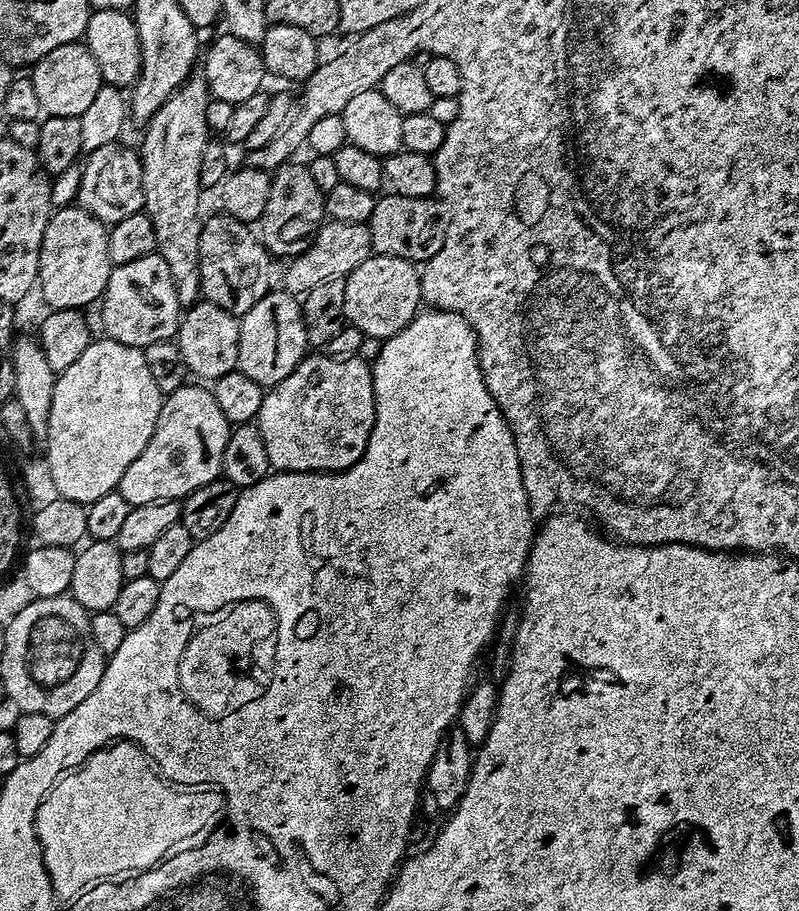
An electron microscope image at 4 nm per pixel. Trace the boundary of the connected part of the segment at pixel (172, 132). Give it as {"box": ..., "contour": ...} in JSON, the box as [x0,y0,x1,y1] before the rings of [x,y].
{"box":[138,72,210,308],"contour":[[[194,72],[192,75],[188,76],[187,79],[183,81],[174,91],[168,95],[166,102],[162,104],[155,114],[146,122],[145,128],[146,132],[142,138],[142,146],[139,145],[138,151],[140,154],[140,165],[142,166],[142,192],[143,192],[143,202],[145,211],[149,219],[149,227],[155,236],[155,253],[163,258],[166,262],[166,266],[170,269],[170,274],[174,280],[174,290],[175,294],[178,295],[179,304],[182,308],[191,307],[196,301],[199,300],[201,295],[200,290],[200,242],[201,242],[201,230],[203,228],[203,223],[200,217],[198,218],[198,212],[200,210],[200,195],[202,195],[201,189],[201,164],[202,164],[202,153],[205,150],[205,146],[208,145],[210,139],[210,133],[208,130],[208,123],[206,122],[206,106],[208,105],[210,99],[210,93],[208,91],[208,84],[205,82],[203,73]]]}

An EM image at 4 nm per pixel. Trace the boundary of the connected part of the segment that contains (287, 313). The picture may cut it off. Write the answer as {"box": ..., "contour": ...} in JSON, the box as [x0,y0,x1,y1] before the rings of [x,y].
{"box":[239,290,310,386],"contour":[[[287,290],[279,291],[268,291],[265,296],[258,298],[258,302],[254,302],[246,315],[239,317],[239,371],[244,372],[246,378],[254,378],[254,382],[265,386],[282,382],[282,378],[298,367],[310,348],[301,301]]]}

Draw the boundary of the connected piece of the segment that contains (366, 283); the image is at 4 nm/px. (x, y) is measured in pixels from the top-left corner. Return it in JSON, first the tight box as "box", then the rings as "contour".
{"box":[344,254,422,342],"contour":[[[373,254],[362,262],[345,279],[346,306],[344,307],[344,318],[347,323],[362,330],[365,337],[376,339],[376,342],[388,340],[394,334],[398,334],[415,318],[416,313],[421,311],[422,297],[420,294],[420,273],[417,265],[410,260],[403,260],[397,256],[381,256]]]}

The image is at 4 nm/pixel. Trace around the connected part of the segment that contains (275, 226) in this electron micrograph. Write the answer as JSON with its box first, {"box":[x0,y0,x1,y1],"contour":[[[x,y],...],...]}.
{"box":[258,162,326,258],"contour":[[[285,162],[271,173],[270,198],[266,198],[266,210],[262,210],[258,221],[260,242],[273,257],[291,258],[303,252],[305,242],[311,241],[326,220],[325,193],[318,190],[307,163],[291,163]]]}

